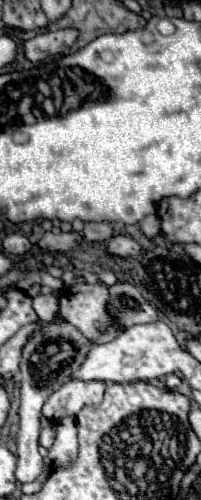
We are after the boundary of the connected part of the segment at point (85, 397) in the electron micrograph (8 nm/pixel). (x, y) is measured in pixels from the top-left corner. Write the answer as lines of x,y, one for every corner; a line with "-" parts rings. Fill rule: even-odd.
65,381
45,403
43,415
59,421
65,415
77,415
85,405
101,403
107,385
103,381

